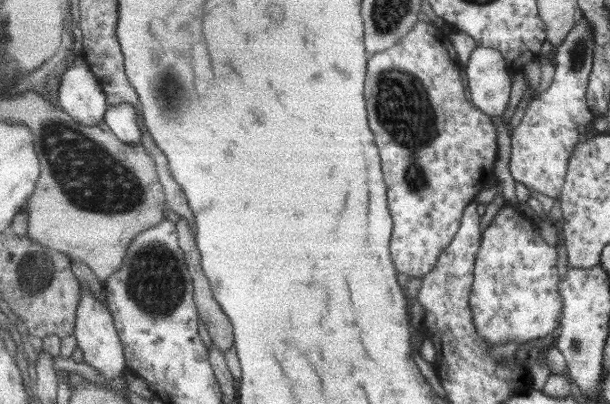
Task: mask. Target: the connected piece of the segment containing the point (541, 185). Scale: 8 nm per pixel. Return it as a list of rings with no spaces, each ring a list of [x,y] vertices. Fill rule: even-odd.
[[[581,18],[555,48],[554,75],[549,87],[527,103],[524,116],[509,136],[509,174],[514,181],[549,198],[558,198],[561,192],[568,158],[579,140],[577,127],[592,127],[594,121],[585,100],[593,46],[590,24]]]

